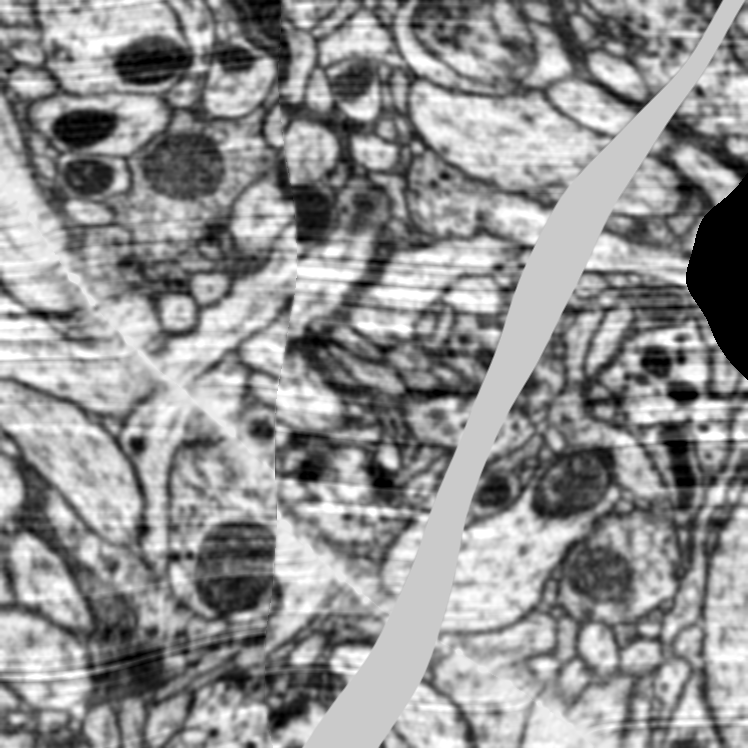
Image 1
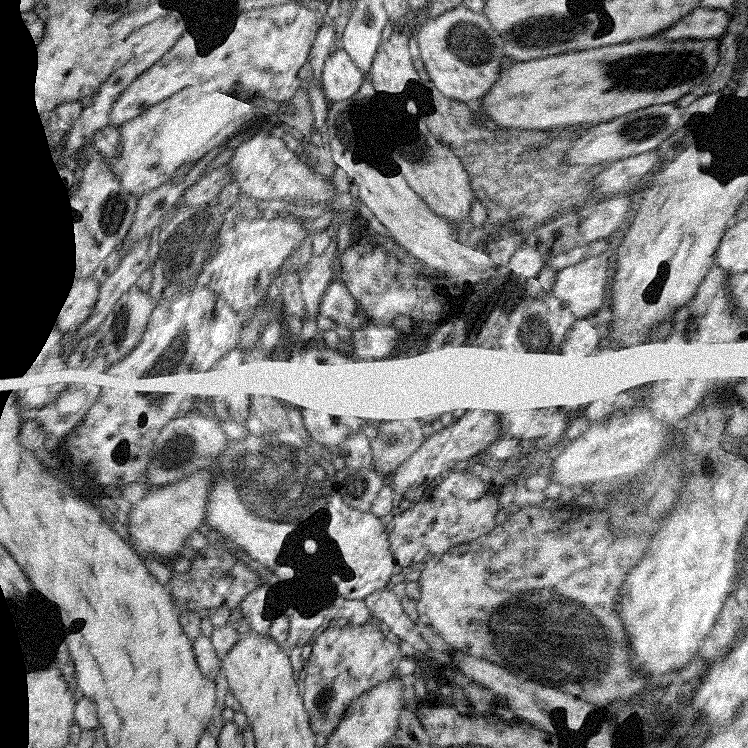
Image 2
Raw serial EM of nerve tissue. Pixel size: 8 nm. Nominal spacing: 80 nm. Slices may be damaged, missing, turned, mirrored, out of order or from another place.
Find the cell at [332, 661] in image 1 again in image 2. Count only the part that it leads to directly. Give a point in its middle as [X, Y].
[376, 715]

